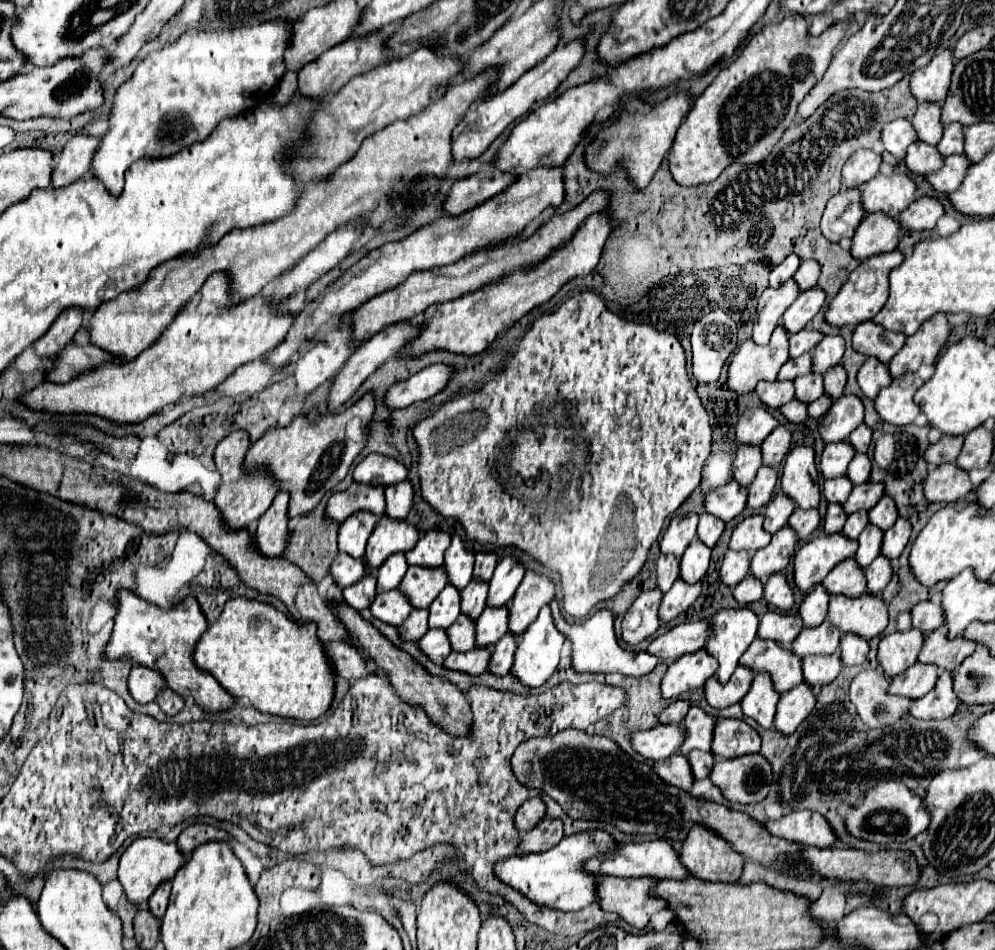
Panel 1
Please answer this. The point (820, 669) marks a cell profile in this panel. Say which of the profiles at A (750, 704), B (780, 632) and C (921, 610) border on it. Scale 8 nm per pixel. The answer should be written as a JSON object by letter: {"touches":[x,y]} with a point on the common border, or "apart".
{"A":"apart","B":"apart","C":"apart"}

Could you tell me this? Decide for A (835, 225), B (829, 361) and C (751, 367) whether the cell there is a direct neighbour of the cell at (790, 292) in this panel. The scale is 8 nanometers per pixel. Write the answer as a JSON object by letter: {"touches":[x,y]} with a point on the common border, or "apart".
{"A":"apart","B":"apart","C":{"touches":[769,337]}}

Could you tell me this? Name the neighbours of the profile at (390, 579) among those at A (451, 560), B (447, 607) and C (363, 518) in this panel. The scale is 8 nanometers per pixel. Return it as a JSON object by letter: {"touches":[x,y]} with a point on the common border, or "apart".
{"A":"apart","B":"apart","C":"apart"}

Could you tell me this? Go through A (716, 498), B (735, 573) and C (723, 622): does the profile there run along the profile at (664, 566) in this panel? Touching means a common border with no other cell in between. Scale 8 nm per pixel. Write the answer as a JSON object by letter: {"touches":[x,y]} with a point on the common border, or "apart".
{"A":"apart","B":"apart","C":"apart"}

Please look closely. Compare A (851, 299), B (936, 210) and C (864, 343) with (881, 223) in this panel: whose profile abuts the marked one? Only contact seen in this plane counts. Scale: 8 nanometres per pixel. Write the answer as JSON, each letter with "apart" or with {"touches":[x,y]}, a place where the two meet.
{"A":{"touches":[879,253]},"B":{"touches":[900,225]},"C":"apart"}

